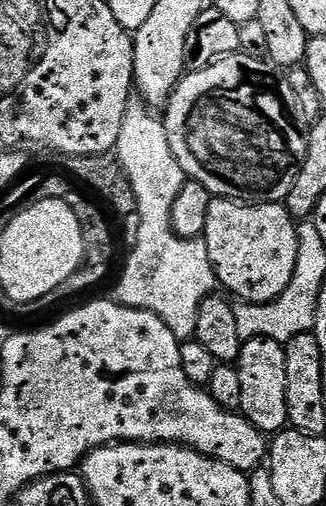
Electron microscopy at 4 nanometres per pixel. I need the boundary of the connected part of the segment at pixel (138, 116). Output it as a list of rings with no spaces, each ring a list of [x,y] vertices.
[[[133,97],[127,103],[125,117],[121,121],[121,137],[117,141],[115,151],[123,172],[129,177],[135,194],[135,209],[139,228],[135,231],[135,248],[123,267],[123,276],[115,287],[114,298],[125,307],[139,307],[142,311],[152,311],[181,341],[187,341],[194,336],[197,329],[197,309],[217,291],[215,270],[209,261],[207,243],[201,237],[198,239],[182,239],[171,227],[173,201],[177,193],[181,193],[185,176],[173,149],[169,145],[167,130],[163,128],[163,119],[152,108],[143,102],[142,98]]]

